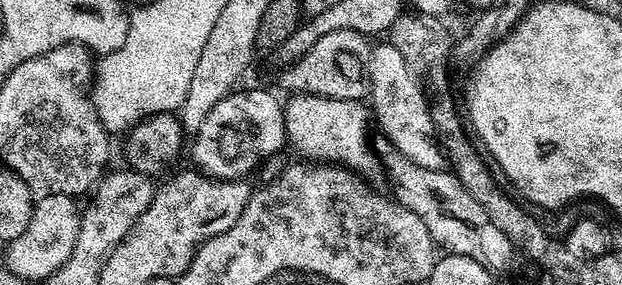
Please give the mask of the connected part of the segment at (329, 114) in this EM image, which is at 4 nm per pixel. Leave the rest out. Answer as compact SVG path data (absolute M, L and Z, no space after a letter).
M296 94L291 99L289 104L283 105L287 143L290 148L292 144L294 151L301 152L305 161L338 164L365 178L372 178L375 172L381 171L370 140L368 144L370 108L367 103L360 104L359 99L339 100L307 94Z

